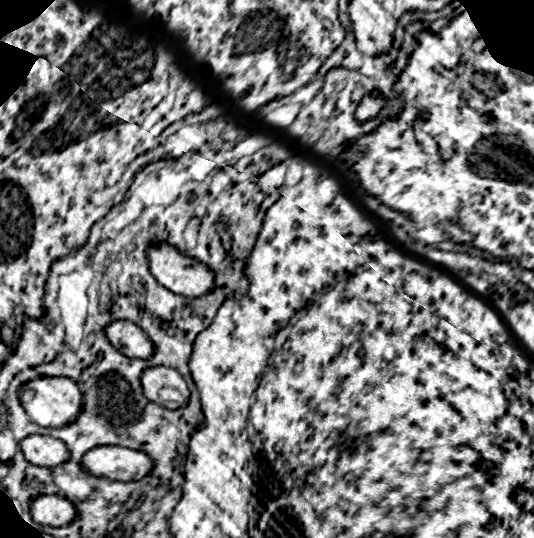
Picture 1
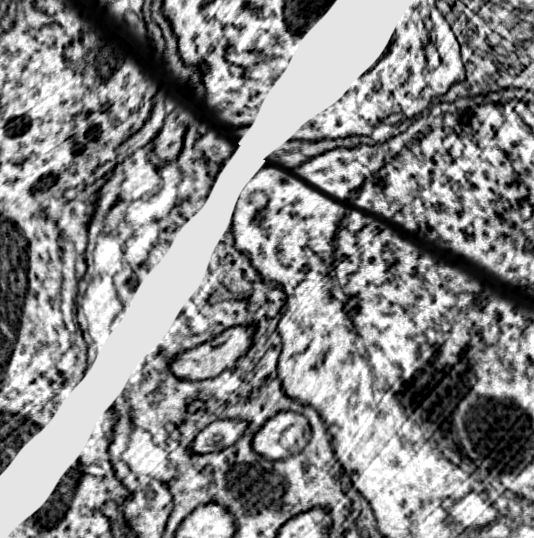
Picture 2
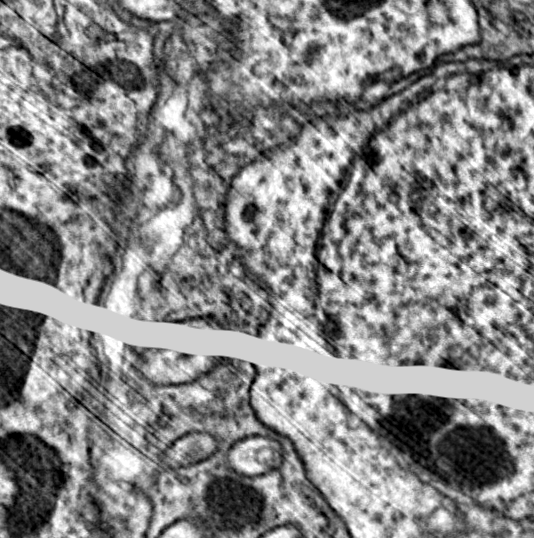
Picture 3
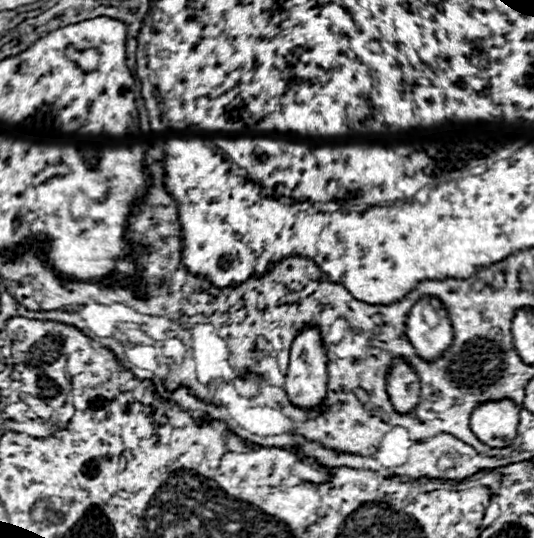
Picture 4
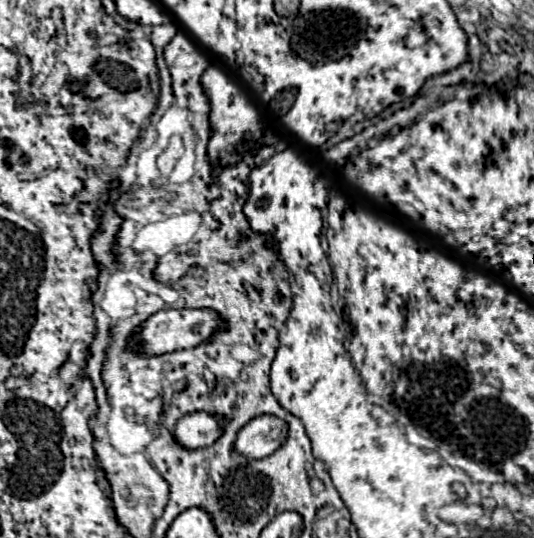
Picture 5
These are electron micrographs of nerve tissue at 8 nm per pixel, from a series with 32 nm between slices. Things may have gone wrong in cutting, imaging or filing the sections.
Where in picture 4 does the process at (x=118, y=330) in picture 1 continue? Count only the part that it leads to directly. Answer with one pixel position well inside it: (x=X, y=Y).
(x=403, y=384)

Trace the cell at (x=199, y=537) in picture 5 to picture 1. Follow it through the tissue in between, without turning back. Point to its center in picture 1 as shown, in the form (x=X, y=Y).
(x=54, y=403)

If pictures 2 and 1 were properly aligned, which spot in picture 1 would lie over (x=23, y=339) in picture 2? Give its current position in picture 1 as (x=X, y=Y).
(x=96, y=141)

